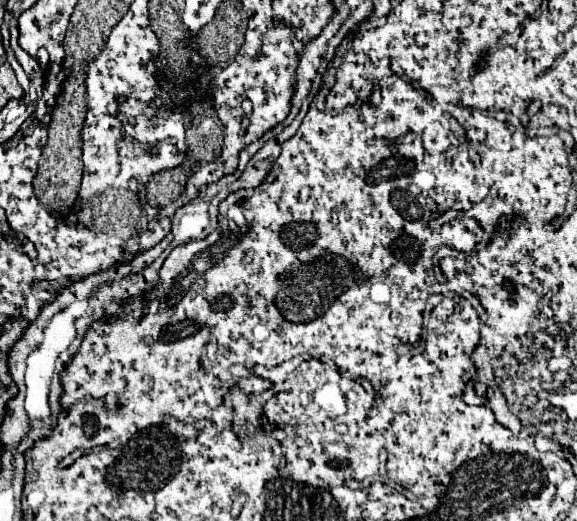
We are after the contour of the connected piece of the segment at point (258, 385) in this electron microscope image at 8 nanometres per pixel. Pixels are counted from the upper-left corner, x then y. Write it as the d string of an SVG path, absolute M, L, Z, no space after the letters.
M255 374L239 381L239 388L245 393L262 393L272 387L272 383Z

